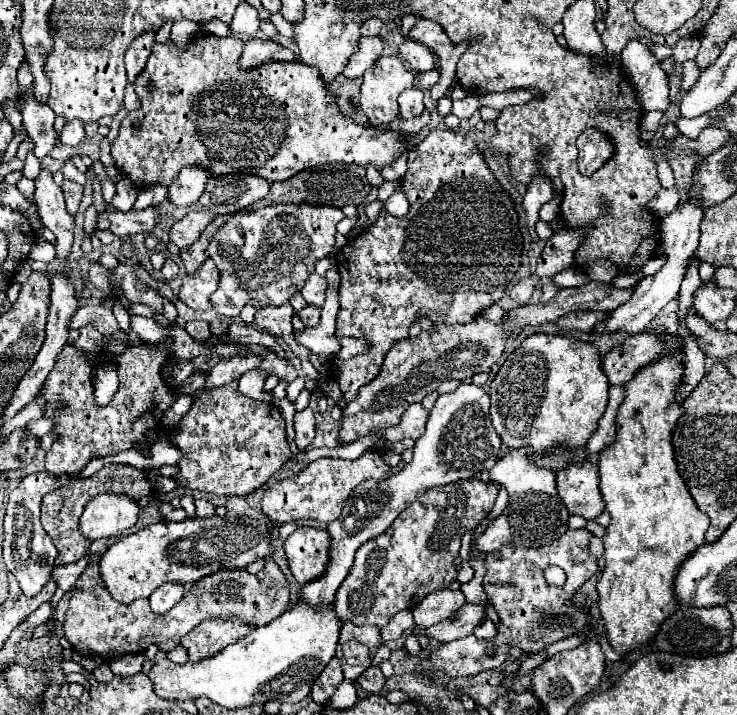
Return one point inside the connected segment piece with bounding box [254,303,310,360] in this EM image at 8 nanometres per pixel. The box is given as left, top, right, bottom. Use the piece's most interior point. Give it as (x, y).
(277, 321)

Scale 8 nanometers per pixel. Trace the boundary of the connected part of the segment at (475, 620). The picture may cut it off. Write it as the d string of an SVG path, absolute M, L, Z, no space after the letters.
M464 603L452 617L444 619L438 625L432 625L424 629L424 635L428 639L436 639L440 643L448 643L454 639L462 639L472 635L474 627L484 619L486 607L484 605L468 605Z

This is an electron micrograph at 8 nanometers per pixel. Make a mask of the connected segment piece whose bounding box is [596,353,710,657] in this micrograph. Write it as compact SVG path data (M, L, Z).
M676 353L674 357L662 357L656 363L640 369L624 387L626 399L616 415L616 441L600 451L600 491L606 501L606 511L610 511L610 525L606 527L604 557L606 567L596 585L598 607L606 627L608 641L616 653L622 657L644 645L650 645L660 623L672 615L680 603L674 593L676 571L696 551L704 545L704 533L710 525L710 519L696 507L688 489L678 475L674 451L672 451L672 429L682 415L682 405L674 403L678 385L684 377L684 355Z

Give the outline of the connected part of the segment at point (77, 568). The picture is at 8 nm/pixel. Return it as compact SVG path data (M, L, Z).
M86 555L86 557L82 557L80 561L76 561L76 563L70 563L70 565L58 565L58 567L54 567L54 573L52 573L52 579L58 583L58 589L56 589L56 593L54 593L54 597L52 597L52 601L50 601L50 607L52 607L52 611L58 607L58 601L62 599L62 595L78 581L78 577L82 575L82 571L86 569L86 565L90 563L90 555Z

